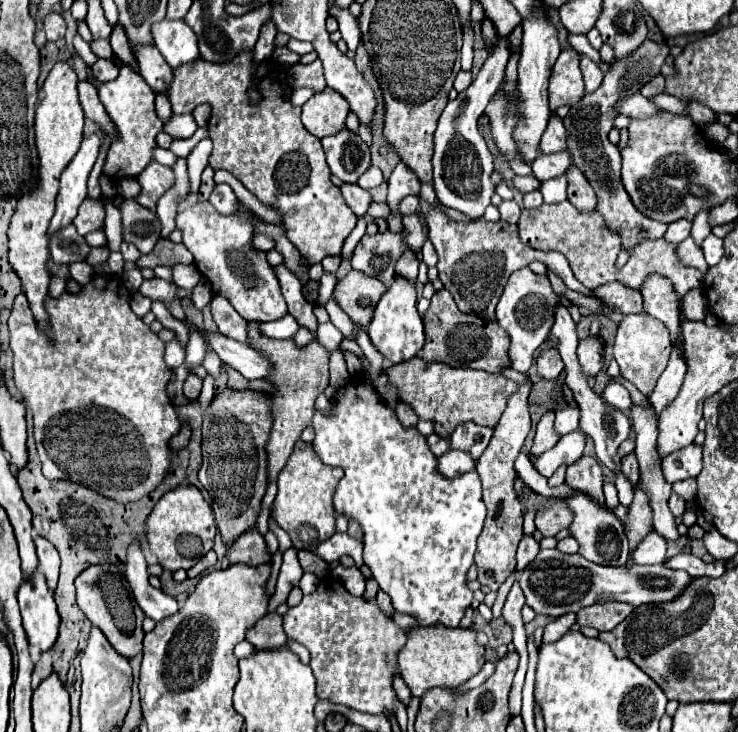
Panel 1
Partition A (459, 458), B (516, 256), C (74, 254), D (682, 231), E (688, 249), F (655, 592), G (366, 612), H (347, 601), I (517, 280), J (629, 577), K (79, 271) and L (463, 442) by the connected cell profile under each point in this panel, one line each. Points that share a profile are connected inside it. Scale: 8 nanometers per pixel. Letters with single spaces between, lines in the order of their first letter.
A
B
C
D
E
F J
G H
I
K
L

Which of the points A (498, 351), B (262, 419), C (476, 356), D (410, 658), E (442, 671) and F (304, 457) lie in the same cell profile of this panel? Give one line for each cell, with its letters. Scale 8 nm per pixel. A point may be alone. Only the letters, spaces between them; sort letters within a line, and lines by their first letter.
A C
B
D E
F

